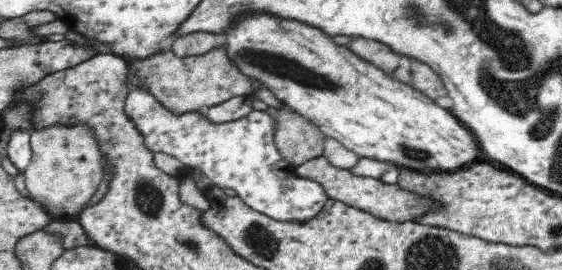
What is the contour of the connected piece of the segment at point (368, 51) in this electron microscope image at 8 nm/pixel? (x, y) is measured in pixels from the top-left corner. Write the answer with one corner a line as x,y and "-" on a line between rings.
357,37
357,39
351,39
349,45
345,45
345,47
349,51
353,51
355,55
359,55
361,59
373,63
373,67
381,69
387,75
393,75
395,69
405,63
403,55
399,55
397,51
393,51
385,43
379,43
379,41
373,41
373,39

